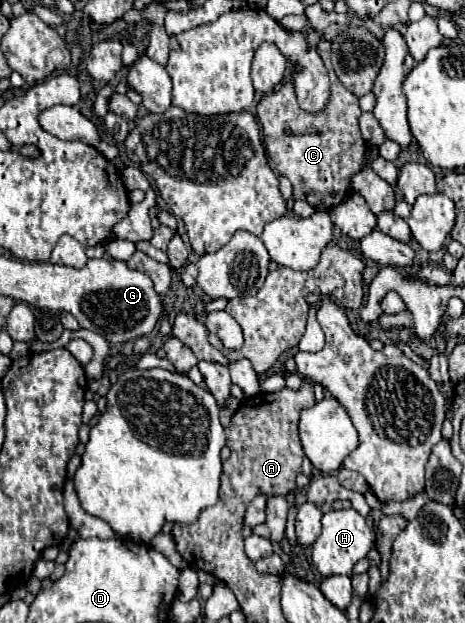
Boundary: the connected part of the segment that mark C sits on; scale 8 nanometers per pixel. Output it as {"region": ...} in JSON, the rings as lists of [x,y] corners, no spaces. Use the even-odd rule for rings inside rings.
{"region":[[[321,39],[317,51],[327,66],[331,80],[331,96],[327,106],[317,114],[301,110],[295,100],[293,80],[287,78],[281,88],[265,94],[259,100],[257,118],[261,124],[269,162],[279,176],[291,180],[295,200],[307,200],[313,208],[323,204],[327,210],[331,210],[349,196],[351,178],[367,164],[369,144],[361,136],[357,124],[357,118],[361,116],[359,98],[343,88],[343,84],[339,84],[331,68],[331,43]]]}

